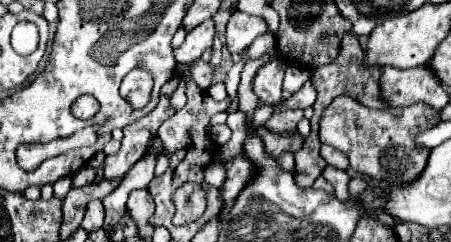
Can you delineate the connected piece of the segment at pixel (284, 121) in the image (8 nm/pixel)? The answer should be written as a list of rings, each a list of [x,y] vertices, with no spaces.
[[[286,110],[282,114],[272,114],[272,118],[264,124],[270,132],[282,134],[282,132],[296,132],[296,124],[302,120],[302,110]]]

